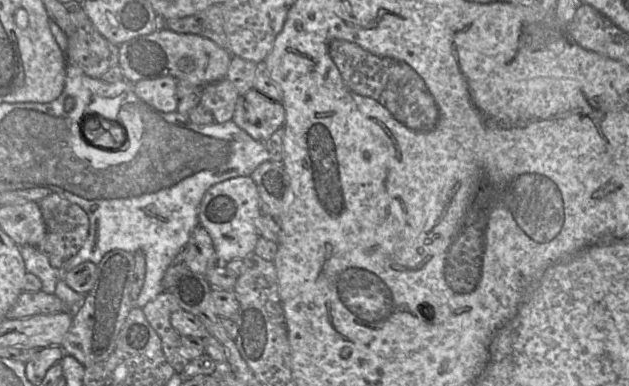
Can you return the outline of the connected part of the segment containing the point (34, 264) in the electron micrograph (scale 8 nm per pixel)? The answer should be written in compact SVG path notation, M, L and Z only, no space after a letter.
M20 246L20 254L23 258L26 272L37 276L42 282L41 291L54 294L56 284L61 280L59 268L54 268L48 256L33 246Z

